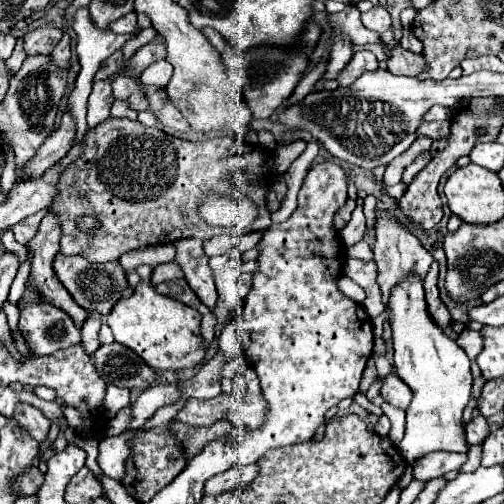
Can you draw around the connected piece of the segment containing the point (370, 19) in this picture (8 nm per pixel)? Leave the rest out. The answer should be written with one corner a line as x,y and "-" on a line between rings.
373,6
369,12
361,14
361,22
367,30
373,30
377,34
385,34
391,30
391,16
383,6

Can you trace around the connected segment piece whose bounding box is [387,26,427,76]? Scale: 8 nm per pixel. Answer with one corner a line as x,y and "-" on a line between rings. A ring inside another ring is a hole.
393,26
393,36
395,36
397,44
393,46
391,56
387,58
387,70
391,70
391,74
419,76
419,74
427,68
427,62
425,62
423,54
413,54
413,52
407,52
407,50
401,48
399,45
401,31
402,30
399,26

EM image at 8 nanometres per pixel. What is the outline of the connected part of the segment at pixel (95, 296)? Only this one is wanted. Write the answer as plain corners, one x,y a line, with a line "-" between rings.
57,254
53,260
53,270
55,270
59,282
69,290
69,294
81,308
99,312
101,316
107,316
111,312
115,302
119,302
123,298
123,290
129,286
127,274
125,274
123,266
119,264
119,260
107,262
107,264
93,264
81,254
75,254
75,256

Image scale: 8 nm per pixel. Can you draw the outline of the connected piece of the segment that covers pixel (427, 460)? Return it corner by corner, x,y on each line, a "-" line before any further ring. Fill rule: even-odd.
435,452
419,458
419,462
413,466
413,478
419,482
429,482
433,478
441,478
443,474
451,470
459,470
463,462
467,460
467,454
447,454
447,452

